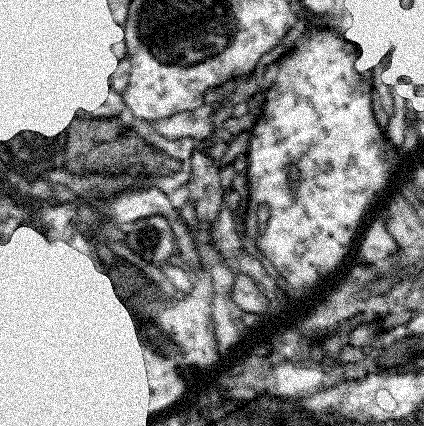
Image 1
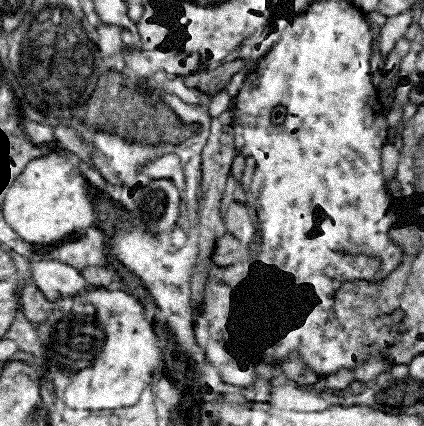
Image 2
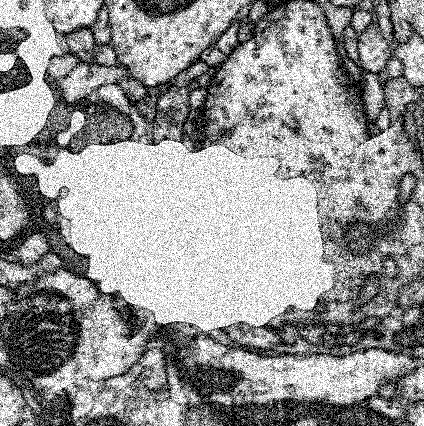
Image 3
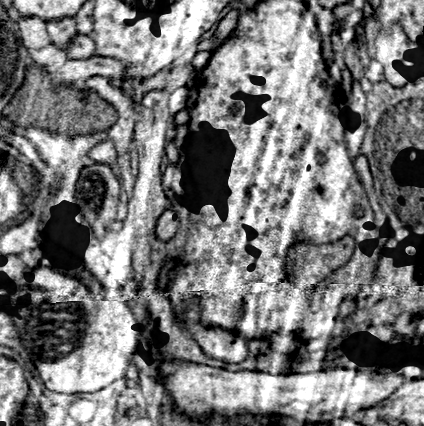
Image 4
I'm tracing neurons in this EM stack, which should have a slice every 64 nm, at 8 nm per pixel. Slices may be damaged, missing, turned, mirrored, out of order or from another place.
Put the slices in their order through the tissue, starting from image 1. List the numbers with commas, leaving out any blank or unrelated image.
1, 2, 4, 3

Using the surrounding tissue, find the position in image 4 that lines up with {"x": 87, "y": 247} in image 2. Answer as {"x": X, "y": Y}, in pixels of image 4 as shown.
{"x": 30, "y": 236}

